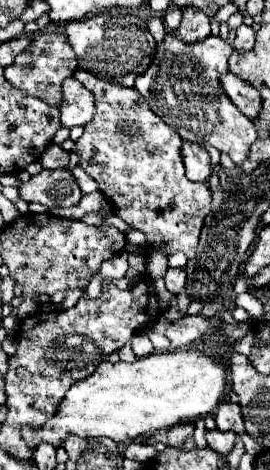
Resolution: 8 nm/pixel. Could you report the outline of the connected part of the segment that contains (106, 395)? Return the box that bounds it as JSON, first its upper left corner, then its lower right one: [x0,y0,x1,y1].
[22,346,224,448]

